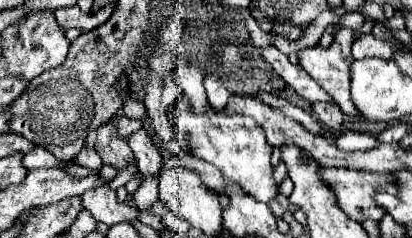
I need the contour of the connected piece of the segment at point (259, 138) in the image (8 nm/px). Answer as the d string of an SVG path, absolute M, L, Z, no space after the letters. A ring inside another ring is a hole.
M185 96L177 100L177 113L174 115L175 132L185 134L193 156L217 166L225 180L233 180L241 186L245 194L259 202L271 202L277 196L277 184L273 180L271 152L273 146L265 140L265 130L249 116L223 116L223 112L209 110L203 116L189 112L189 102Z

